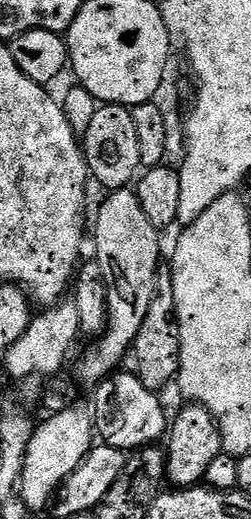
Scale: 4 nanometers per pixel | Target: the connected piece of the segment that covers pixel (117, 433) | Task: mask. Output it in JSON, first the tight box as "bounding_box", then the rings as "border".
{"bounding_box":[92,370,168,454],"border":[[[119,370],[113,376],[101,381],[93,389],[94,408],[92,419],[101,443],[107,448],[119,448],[127,454],[159,443],[158,439],[168,432],[166,408],[162,396],[154,392],[133,371]]]}

